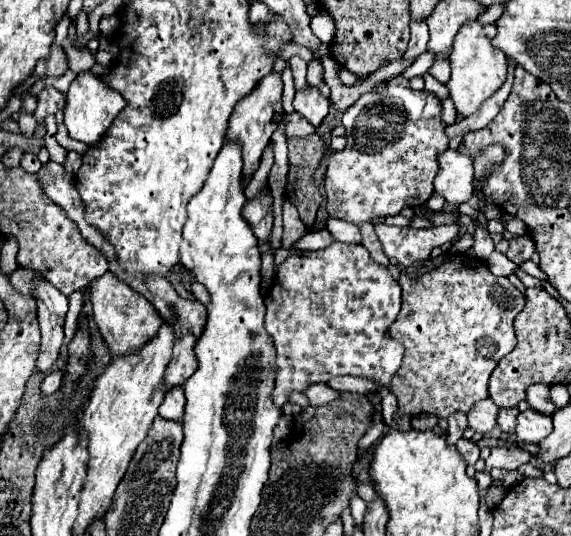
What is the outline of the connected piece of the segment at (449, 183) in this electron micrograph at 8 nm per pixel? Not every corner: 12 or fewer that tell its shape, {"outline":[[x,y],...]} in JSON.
{"outline":[[446,150],[438,156],[434,192],[456,206],[474,192],[472,158]]}

